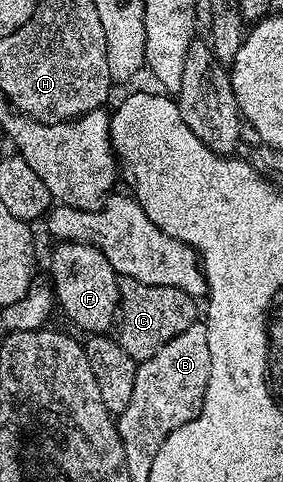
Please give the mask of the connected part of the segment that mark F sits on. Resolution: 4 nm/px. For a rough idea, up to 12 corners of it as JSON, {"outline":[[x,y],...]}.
{"outline":[[94,244],[51,252],[53,296],[86,334],[119,315],[119,276]]}

